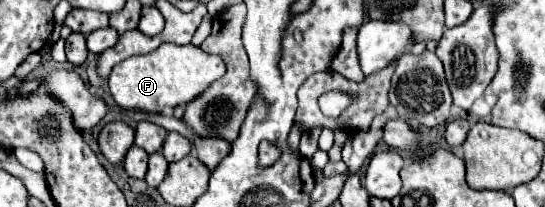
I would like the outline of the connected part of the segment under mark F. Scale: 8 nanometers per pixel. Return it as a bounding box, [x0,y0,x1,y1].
[109,44,223,112]

